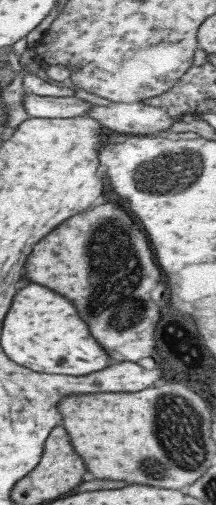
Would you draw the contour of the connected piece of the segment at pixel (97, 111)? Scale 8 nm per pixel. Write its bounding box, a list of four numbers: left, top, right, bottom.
[87,101,175,136]

